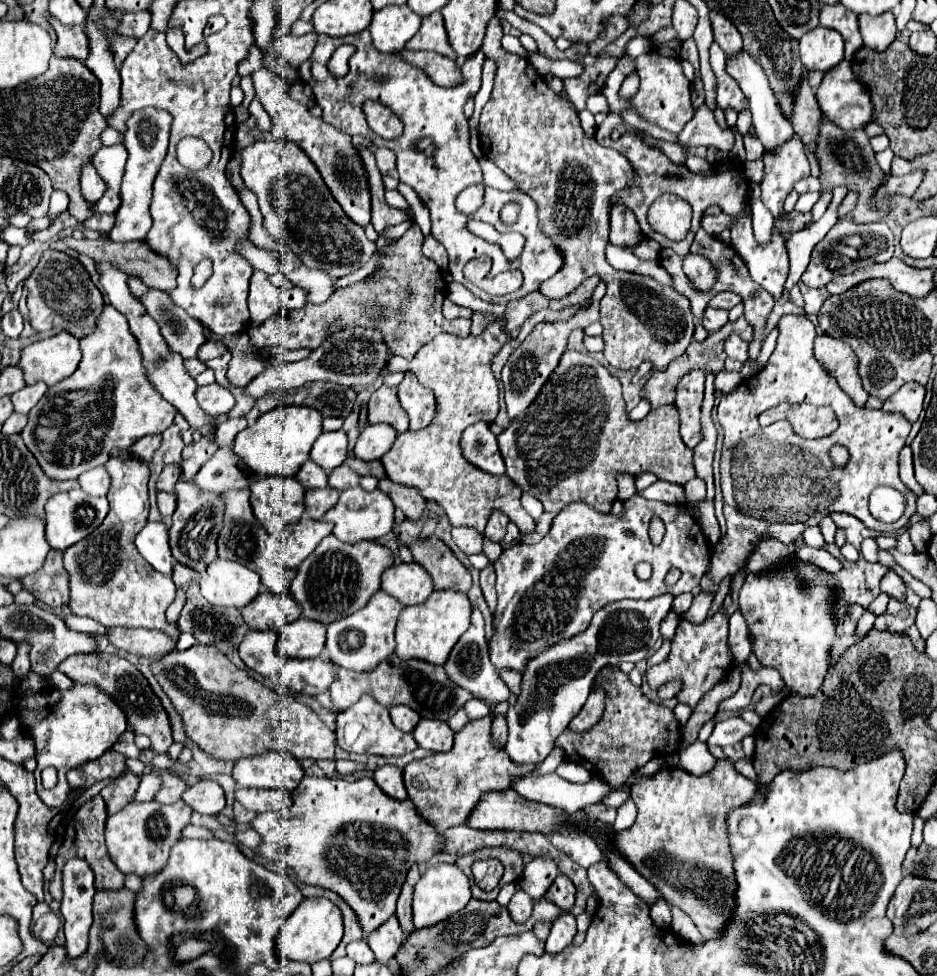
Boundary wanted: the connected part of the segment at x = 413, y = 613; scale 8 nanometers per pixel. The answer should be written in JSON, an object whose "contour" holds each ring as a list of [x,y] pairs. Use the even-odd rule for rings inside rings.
{"contour":[[[434,590],[426,602],[406,606],[396,626],[396,654],[400,658],[420,658],[434,664],[444,664],[452,646],[470,626],[472,604],[466,594],[456,590]]]}

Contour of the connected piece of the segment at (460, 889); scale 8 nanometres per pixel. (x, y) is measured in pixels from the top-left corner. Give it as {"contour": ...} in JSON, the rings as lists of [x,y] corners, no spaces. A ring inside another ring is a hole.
{"contour":[[[436,864],[430,870],[426,870],[426,874],[422,874],[420,882],[416,884],[416,892],[414,892],[414,900],[412,900],[414,926],[428,928],[438,922],[444,922],[452,914],[462,910],[470,898],[472,898],[472,894],[470,894],[468,876],[454,864]]]}

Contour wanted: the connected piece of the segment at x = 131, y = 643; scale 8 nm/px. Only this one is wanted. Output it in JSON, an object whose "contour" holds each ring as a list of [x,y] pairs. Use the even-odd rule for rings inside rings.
{"contour":[[[110,628],[108,640],[116,648],[142,658],[162,658],[164,654],[176,650],[176,642],[170,636],[146,628]]]}

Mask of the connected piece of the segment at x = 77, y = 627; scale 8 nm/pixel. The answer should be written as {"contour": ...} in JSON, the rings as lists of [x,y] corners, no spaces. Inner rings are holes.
{"contour":[[[70,615],[64,618],[66,625],[71,630],[82,632],[82,633],[97,633],[106,636],[106,626],[100,625],[97,622],[93,621],[87,617],[79,617],[76,615]]]}

